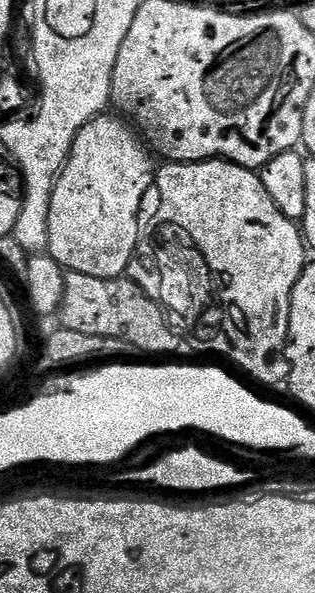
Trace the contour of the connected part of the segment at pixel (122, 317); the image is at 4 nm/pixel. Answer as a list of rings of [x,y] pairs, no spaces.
[[[67,272],[65,275],[65,294],[63,304],[57,313],[62,327],[69,330],[81,330],[81,334],[97,334],[105,338],[117,338],[134,346],[136,353],[142,352],[175,352],[179,348],[179,336],[171,329],[172,321],[168,313],[161,307],[160,301],[154,295],[147,296],[147,292],[139,284],[134,284],[128,278],[93,278],[89,274]]]

